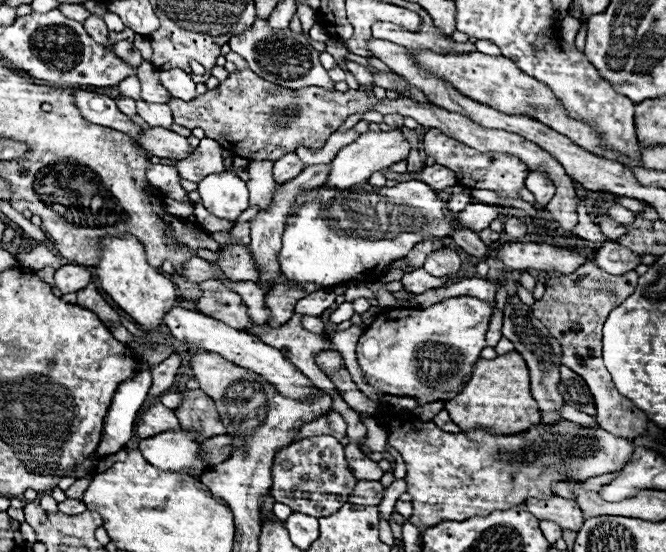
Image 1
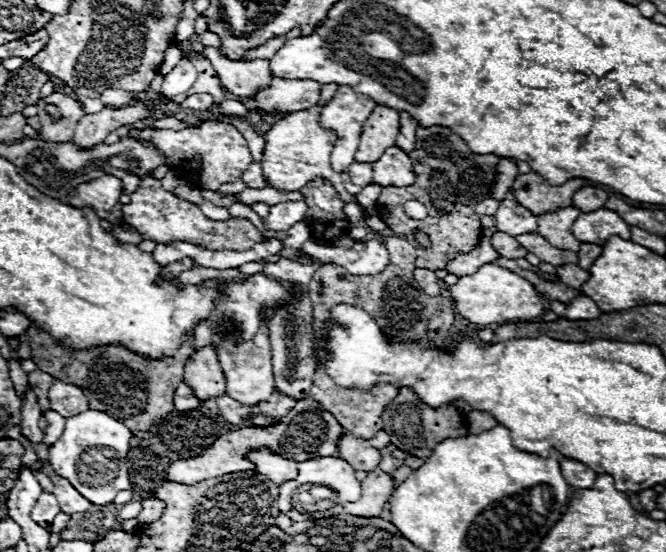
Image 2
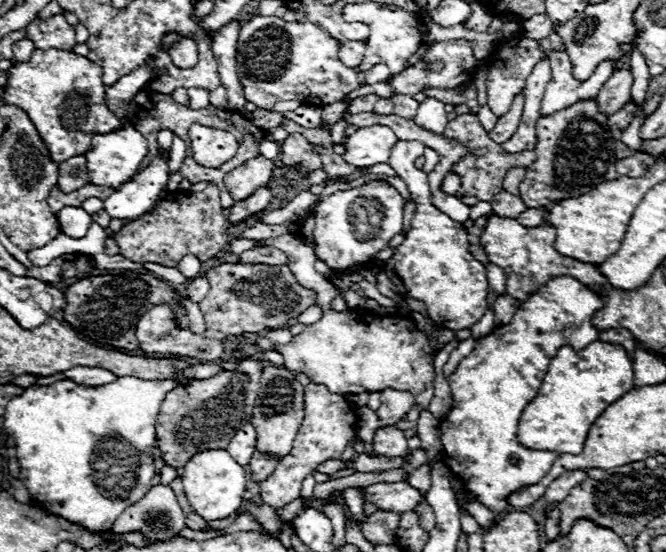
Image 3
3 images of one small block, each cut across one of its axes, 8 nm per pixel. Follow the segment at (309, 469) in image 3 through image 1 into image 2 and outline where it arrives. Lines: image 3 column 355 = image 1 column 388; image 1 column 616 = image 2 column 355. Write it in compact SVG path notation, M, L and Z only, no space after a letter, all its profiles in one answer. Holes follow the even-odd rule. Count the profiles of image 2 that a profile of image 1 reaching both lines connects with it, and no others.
M344 432L344 436L340 438L338 456L348 464L352 464L356 472L358 470L368 472L380 464L380 452L374 446L370 446L368 440L356 438L350 432Z

